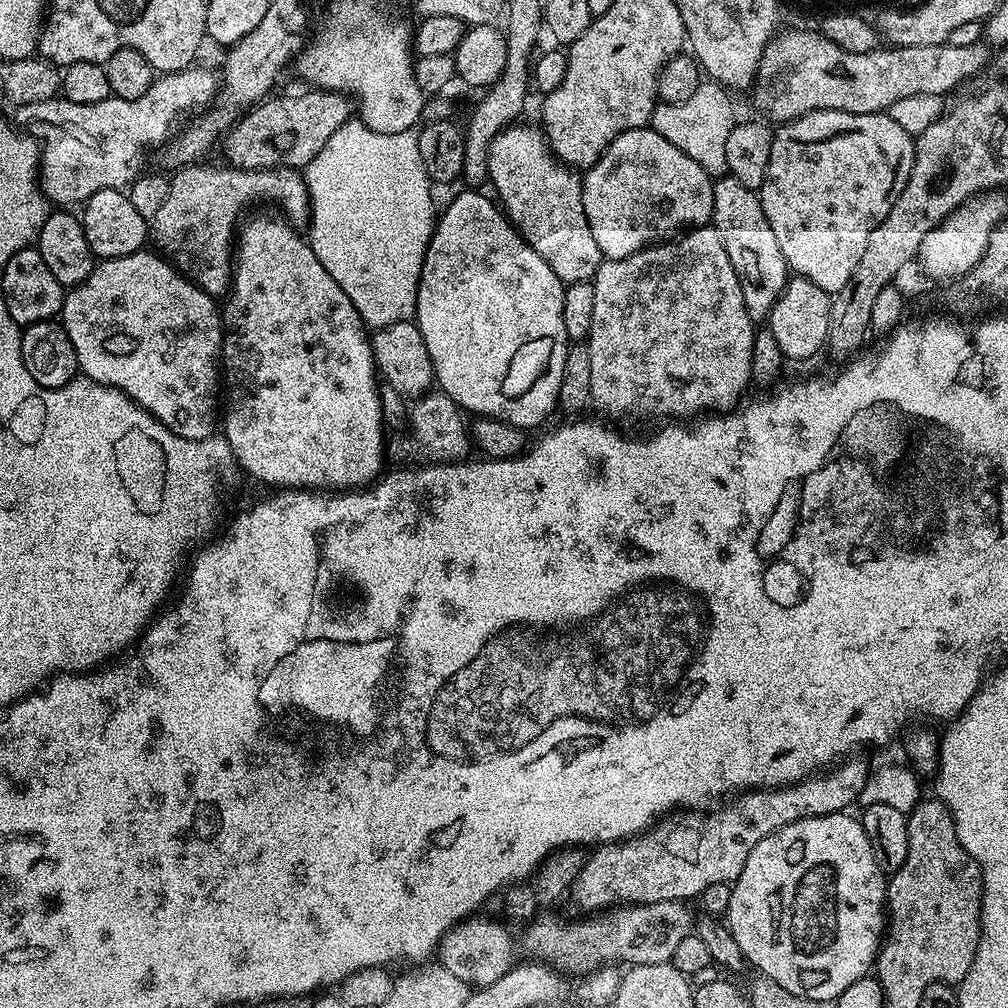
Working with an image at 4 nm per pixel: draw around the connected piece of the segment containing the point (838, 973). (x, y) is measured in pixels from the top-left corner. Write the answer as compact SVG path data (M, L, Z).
M847 811L835 812L827 816L815 816L794 822L790 826L782 826L774 834L762 838L754 850L746 858L746 866L742 866L742 874L732 884L730 906L726 913L726 923L734 942L738 942L738 950L742 950L745 961L756 967L755 971L762 976L769 976L778 986L782 986L790 994L798 994L806 998L834 1002L846 986L858 982L858 978L869 975L876 963L876 954L882 947L882 937L886 932L886 876L880 871L874 858L874 850L870 850L870 838L866 838L866 830L859 819Z

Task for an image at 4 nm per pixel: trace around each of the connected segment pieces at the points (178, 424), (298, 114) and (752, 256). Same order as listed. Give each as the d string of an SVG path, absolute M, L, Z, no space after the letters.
M148 251L100 260L90 278L65 295L62 323L70 334L79 371L87 379L122 390L174 434L201 440L218 428L216 391L222 388L222 312L217 301L184 273L176 271L155 251Z
M323 89L306 91L290 97L269 97L241 116L222 140L229 165L248 171L275 167L300 170L307 167L330 140L330 135L353 117L354 104L340 92L326 92Z
M723 175L713 183L714 190L714 210L710 221L711 227L722 234L722 242L726 246L726 254L730 254L730 263L734 265L734 270L740 279L742 286L742 296L746 298L746 310L750 314L753 322L767 321L769 314L774 310L774 302L782 294L790 279L790 269L786 258L782 258L782 250L778 247L778 237L774 235L774 229L770 227L770 222L766 222L766 214L762 210L757 189L742 186L738 178L730 175Z

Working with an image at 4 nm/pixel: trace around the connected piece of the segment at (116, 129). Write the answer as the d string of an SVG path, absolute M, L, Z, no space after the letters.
M189 66L181 72L166 72L157 75L150 90L142 98L123 100L111 95L102 102L75 104L63 98L22 104L15 109L15 123L27 135L33 136L40 146L40 175L38 183L41 192L56 206L68 206L71 200L89 200L103 188L127 189L128 185L141 175L140 159L147 148L159 149L168 143L174 129L181 123L180 116L187 117L197 110L203 110L216 99L218 76L208 68Z

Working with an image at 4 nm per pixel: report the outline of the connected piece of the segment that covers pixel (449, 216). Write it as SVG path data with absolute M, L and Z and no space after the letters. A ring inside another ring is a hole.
M480 190L470 191L474 192L458 193L436 217L436 226L432 230L432 237L422 262L414 321L418 330L421 331L423 341L426 342L427 353L430 354L430 362L434 366L435 383L438 385L439 391L454 398L456 405L473 417L489 416L495 420L512 424L515 428L533 430L532 428L538 427L552 411L555 413L558 408L560 387L562 386L562 366L566 366L566 354L570 347L566 326L562 322L562 298L566 286L558 278L558 274L554 274L554 270L550 270L546 258L542 258L542 254L538 254L538 250L531 248L520 237L520 231L509 222L491 195L483 196L478 192Z

